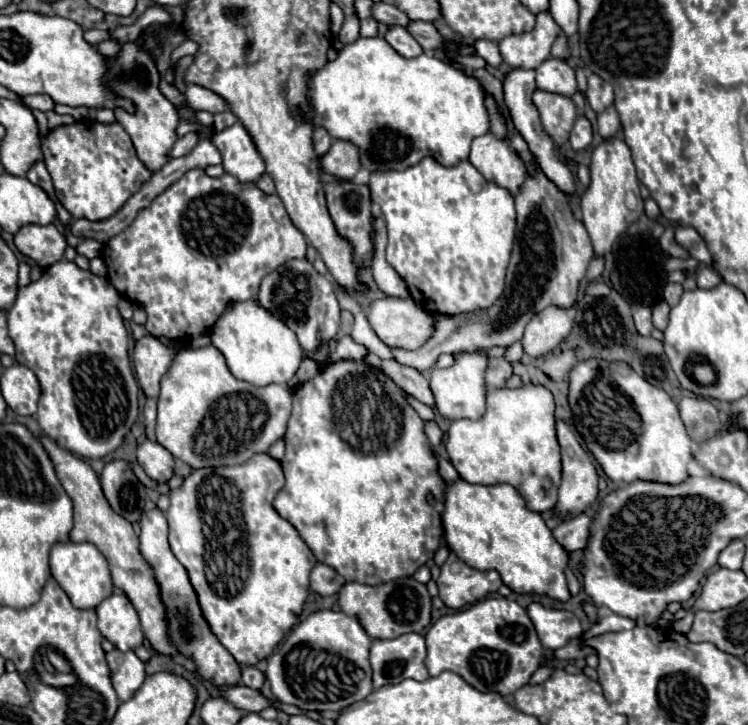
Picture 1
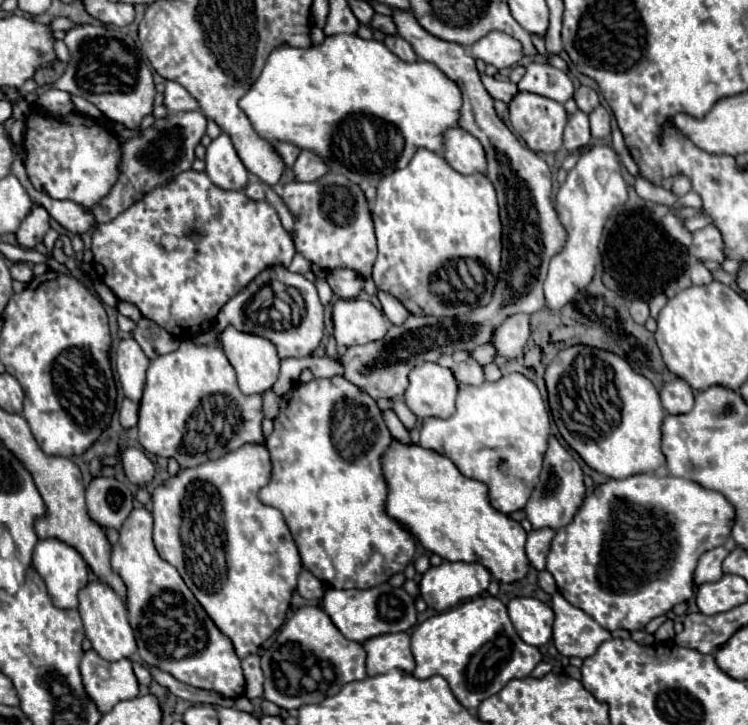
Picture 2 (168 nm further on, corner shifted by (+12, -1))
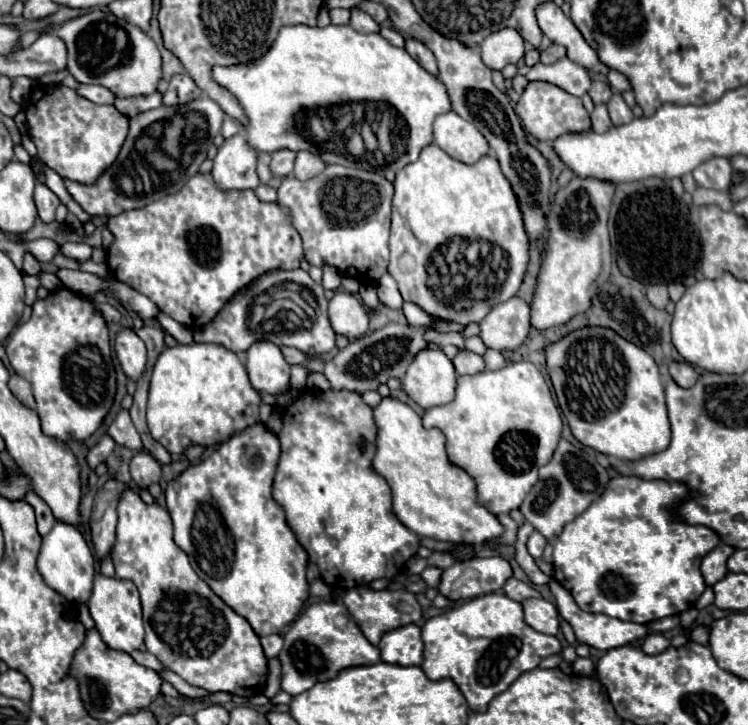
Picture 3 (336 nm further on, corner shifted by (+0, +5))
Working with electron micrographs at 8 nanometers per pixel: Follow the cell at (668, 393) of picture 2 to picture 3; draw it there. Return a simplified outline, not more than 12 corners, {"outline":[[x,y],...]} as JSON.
{"outline":[[672,362],[670,376],[680,388],[692,388],[698,374],[688,362]]}

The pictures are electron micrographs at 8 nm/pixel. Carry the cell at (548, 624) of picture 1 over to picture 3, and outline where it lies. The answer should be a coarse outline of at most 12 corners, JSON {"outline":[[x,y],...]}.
{"outline":[[526,598],[524,622],[542,634],[560,628],[558,610],[544,598]]}

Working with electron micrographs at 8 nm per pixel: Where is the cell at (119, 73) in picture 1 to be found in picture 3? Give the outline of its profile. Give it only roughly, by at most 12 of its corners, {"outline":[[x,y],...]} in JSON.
{"outline":[[112,12],[58,26],[68,70],[116,98],[162,78],[154,40]]}

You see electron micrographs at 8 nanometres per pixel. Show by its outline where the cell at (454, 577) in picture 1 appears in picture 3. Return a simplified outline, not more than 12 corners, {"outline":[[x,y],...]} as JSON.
{"outline":[[504,558],[460,560],[436,588],[458,602],[502,590],[512,576]]}

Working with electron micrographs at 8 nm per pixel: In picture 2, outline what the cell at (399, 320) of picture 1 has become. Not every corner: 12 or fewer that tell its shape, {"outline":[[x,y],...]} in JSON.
{"outline":[[336,300],[338,346],[380,340],[388,330],[368,300]]}

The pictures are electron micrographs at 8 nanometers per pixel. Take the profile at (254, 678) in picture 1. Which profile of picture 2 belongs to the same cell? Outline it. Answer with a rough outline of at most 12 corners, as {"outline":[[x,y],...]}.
{"outline":[[260,656],[242,660],[246,678],[246,698],[262,696]]}

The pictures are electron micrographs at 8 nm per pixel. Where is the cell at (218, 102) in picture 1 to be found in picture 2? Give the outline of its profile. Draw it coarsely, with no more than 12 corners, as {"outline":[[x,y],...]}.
{"outline":[[166,80],[168,112],[196,110],[198,102],[178,82]]}

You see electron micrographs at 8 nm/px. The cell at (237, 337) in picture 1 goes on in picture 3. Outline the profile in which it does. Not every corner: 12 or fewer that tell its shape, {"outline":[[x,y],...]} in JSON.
{"outline":[[268,340],[246,350],[258,392],[288,390],[290,364]]}

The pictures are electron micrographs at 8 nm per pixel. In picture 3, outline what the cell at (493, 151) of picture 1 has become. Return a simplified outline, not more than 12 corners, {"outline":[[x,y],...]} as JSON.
{"outline":[[446,112],[434,142],[454,160],[476,164],[490,152],[472,122]]}

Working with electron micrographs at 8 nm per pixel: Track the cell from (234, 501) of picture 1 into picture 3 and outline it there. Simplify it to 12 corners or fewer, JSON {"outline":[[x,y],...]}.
{"outline":[[254,424],[166,486],[174,542],[258,638],[310,596]]}

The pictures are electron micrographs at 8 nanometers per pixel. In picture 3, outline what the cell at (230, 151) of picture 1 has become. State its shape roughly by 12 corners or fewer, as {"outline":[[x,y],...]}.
{"outline":[[242,134],[224,140],[212,178],[224,190],[254,190],[256,150]]}

